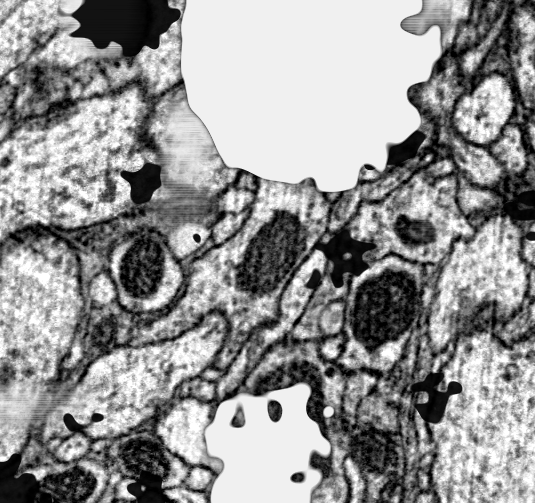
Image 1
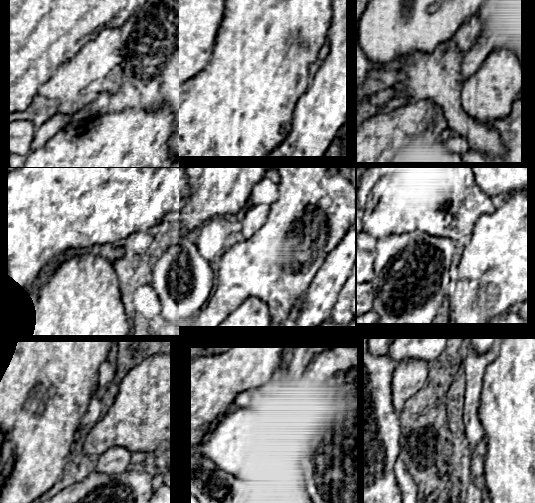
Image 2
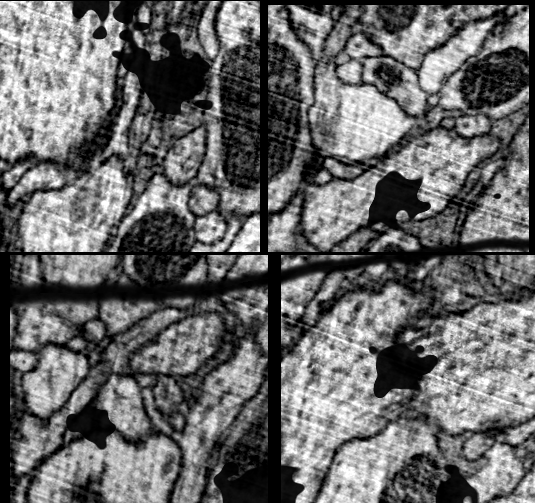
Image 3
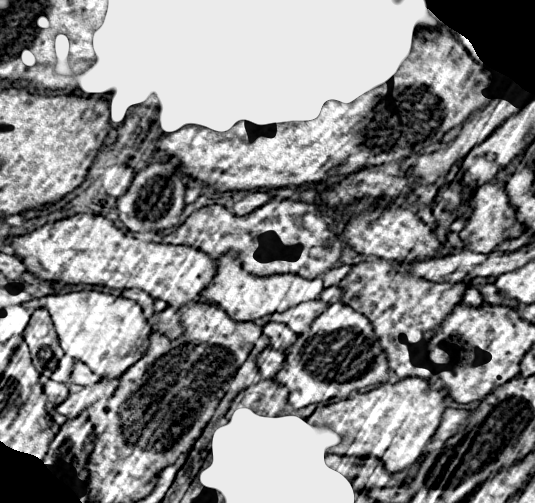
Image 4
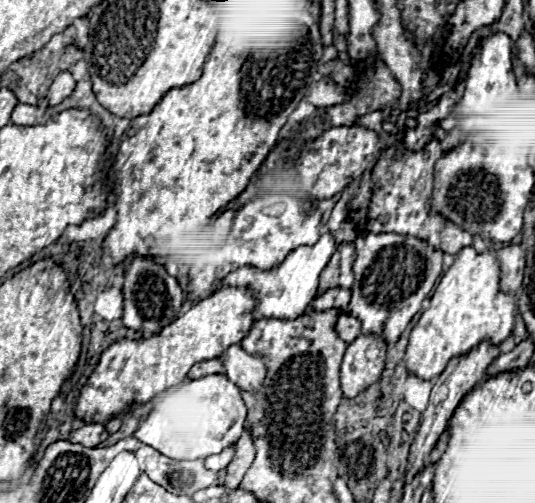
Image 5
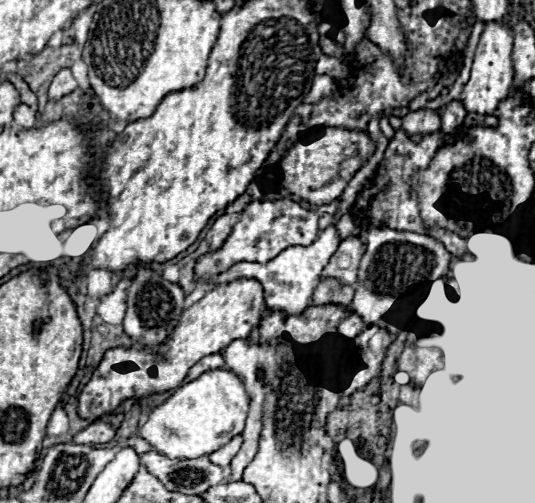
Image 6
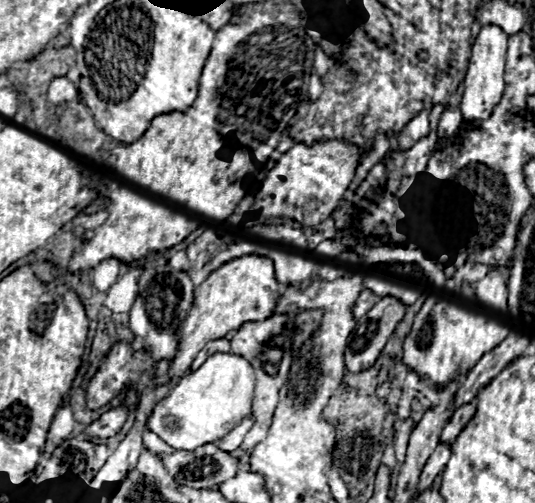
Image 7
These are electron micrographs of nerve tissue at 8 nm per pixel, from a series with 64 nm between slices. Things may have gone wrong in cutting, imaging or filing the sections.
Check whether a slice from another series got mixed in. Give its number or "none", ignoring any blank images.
none

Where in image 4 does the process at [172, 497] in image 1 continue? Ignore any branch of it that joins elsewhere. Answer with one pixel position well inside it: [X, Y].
[56, 392]

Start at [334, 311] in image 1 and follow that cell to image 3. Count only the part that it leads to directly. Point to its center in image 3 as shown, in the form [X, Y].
[208, 228]

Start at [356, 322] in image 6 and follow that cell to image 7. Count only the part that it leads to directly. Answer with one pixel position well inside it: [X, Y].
[366, 301]

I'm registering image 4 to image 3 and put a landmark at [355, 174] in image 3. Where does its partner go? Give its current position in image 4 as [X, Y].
[129, 292]

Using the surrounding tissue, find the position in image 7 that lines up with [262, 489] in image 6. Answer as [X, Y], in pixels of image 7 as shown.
[266, 480]

